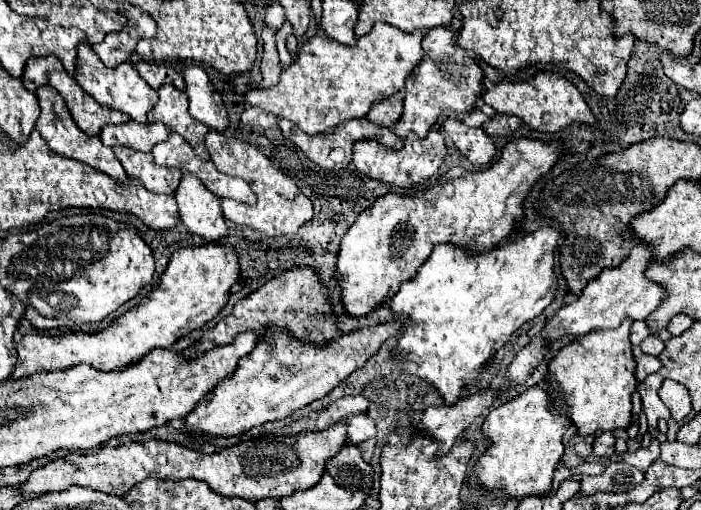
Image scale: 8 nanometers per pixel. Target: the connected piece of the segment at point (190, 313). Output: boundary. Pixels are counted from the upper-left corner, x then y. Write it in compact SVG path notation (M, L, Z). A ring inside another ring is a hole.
M201 245L177 249L163 271L159 285L151 291L147 303L129 309L109 327L97 333L63 333L63 335L25 335L17 345L17 365L13 379L29 377L41 371L57 371L73 365L91 365L101 371L123 369L137 363L155 347L171 347L179 337L189 335L209 323L225 305L231 287L239 281L239 257L231 245Z

